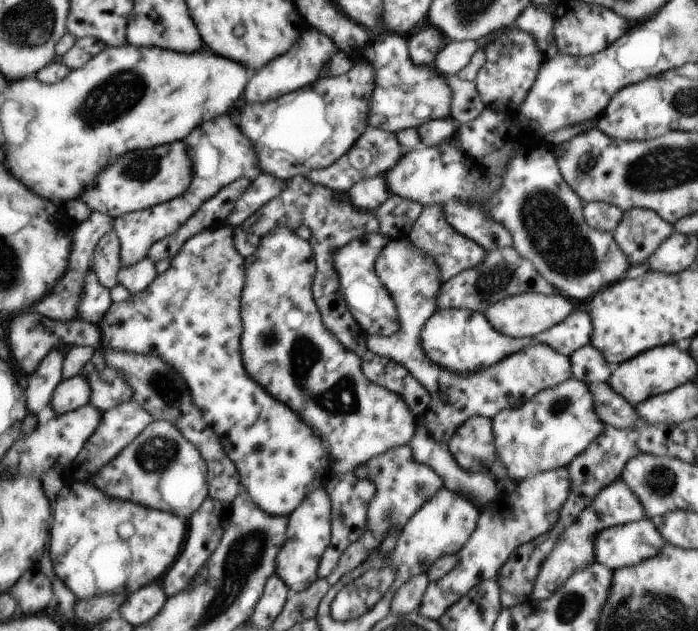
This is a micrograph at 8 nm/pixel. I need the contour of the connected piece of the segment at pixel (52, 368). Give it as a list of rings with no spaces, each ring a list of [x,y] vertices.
[[[53,349],[40,364],[35,375],[27,377],[29,384],[26,395],[29,397],[29,412],[41,414],[43,408],[51,406],[56,388],[61,384],[63,360],[65,354],[61,350]]]

